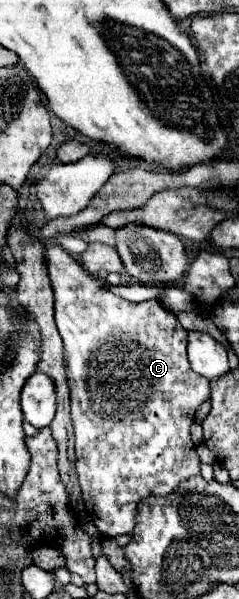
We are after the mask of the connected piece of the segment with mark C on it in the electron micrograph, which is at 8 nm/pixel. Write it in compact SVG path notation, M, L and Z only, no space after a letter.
M49 246L45 258L55 292L55 324L63 338L71 390L78 482L90 520L103 536L115 538L133 532L139 500L171 494L181 480L199 474L201 462L191 442L189 426L195 410L209 400L209 380L191 370L185 352L187 332L157 298L135 304L115 296L103 280L89 276L61 246Z

